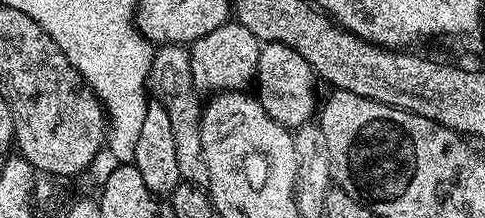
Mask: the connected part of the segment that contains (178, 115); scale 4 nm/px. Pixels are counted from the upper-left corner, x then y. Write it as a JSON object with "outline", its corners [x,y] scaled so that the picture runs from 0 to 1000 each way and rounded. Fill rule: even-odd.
{"outline":[[[324,206],[318,220],[303,408],[313,459],[326,463],[344,509],[353,606],[361,633],[361,716],[373,826],[392,830],[396,849],[429,853],[427,729],[419,729],[419,619],[414,615],[419,463],[394,362],[394,271],[384,211]]]}

